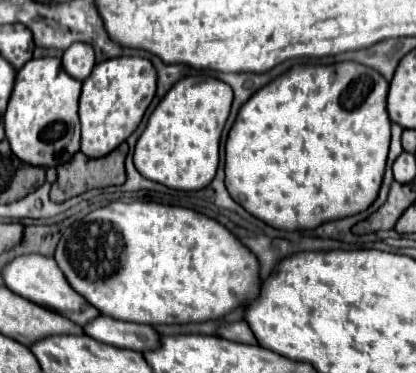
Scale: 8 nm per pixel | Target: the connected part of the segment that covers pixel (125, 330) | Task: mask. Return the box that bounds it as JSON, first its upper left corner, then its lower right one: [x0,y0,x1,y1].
[85,316,161,352]

